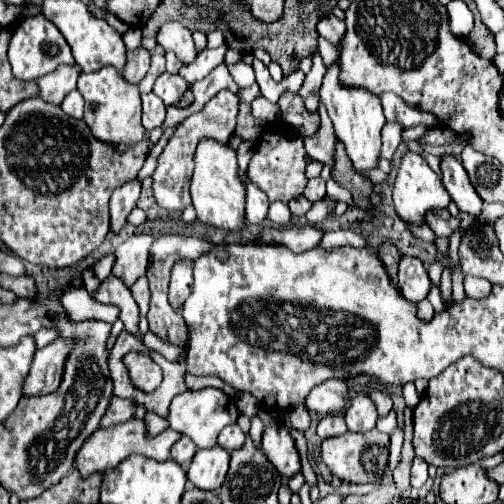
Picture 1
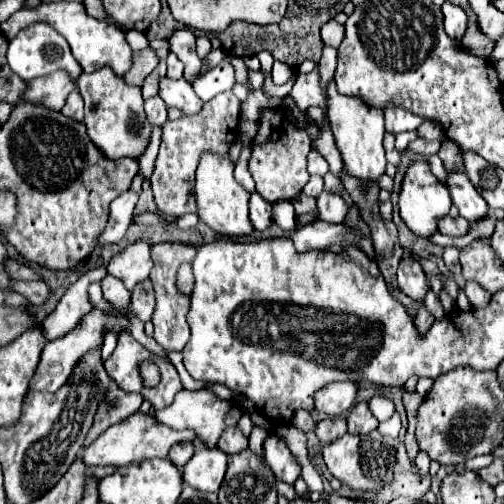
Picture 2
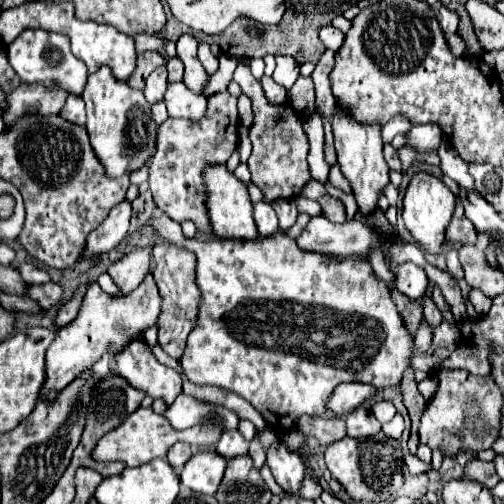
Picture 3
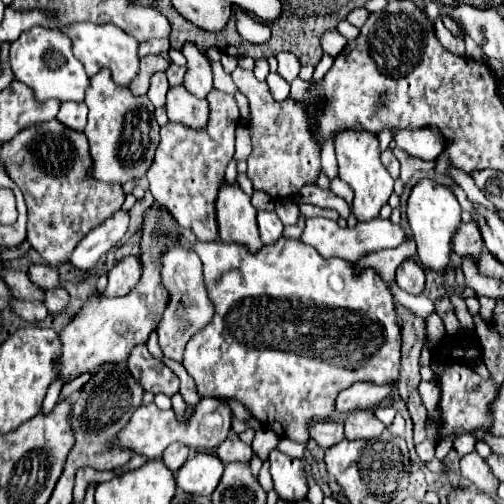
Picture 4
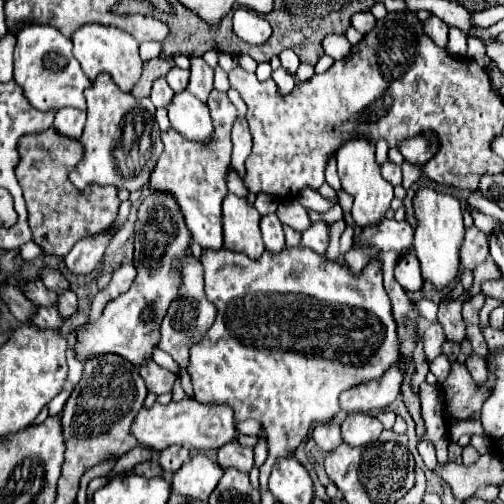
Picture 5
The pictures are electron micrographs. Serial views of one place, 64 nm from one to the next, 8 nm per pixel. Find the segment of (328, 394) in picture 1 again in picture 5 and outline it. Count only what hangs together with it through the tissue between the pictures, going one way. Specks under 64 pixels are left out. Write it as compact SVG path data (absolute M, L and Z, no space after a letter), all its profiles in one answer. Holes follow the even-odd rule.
M392 366L382 380L358 384L356 388L348 388L348 392L340 394L340 408L344 412L380 412L388 408L394 398L400 394L402 370Z

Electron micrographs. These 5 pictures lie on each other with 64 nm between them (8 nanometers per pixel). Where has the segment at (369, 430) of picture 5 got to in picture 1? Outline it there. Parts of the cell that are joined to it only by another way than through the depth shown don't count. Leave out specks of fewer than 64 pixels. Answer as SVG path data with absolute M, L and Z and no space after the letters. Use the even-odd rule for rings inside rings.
M356 394L346 412L344 412L346 424L350 432L366 432L372 430L376 426L378 420L378 412L376 412L376 404L372 404L372 400L368 398L368 394Z

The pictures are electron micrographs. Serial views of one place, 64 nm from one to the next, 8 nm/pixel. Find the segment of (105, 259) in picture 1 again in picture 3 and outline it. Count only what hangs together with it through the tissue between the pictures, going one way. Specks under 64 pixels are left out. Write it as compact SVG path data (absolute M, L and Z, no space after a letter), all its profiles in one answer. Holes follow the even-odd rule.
M78 286L78 290L74 292L74 296L70 300L64 300L60 306L58 306L58 314L54 318L54 328L60 330L64 326L68 326L80 312L82 308L82 300L84 300L84 294L86 294L86 286Z

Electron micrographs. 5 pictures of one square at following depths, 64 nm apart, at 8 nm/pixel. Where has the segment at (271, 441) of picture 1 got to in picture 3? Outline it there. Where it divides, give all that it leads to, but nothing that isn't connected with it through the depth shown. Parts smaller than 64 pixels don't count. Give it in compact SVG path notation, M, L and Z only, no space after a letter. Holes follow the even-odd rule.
M274 442L266 450L266 464L270 466L276 482L290 494L296 494L304 480L304 464L302 460L290 452L284 444Z

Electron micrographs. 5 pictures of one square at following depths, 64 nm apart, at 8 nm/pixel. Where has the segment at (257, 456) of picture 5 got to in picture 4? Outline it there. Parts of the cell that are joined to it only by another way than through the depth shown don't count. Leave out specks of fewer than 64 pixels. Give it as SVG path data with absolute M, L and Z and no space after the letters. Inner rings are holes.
M260 428L260 430L256 430L256 438L254 438L254 442L252 442L252 448L254 448L254 452L256 452L262 460L266 460L268 452L270 452L272 448L276 448L278 442L280 442L280 438L278 438L272 430Z

